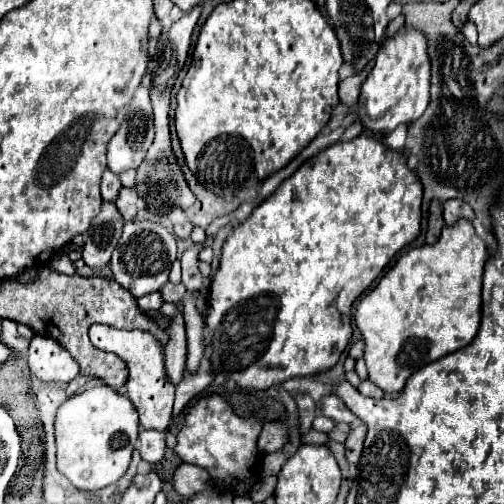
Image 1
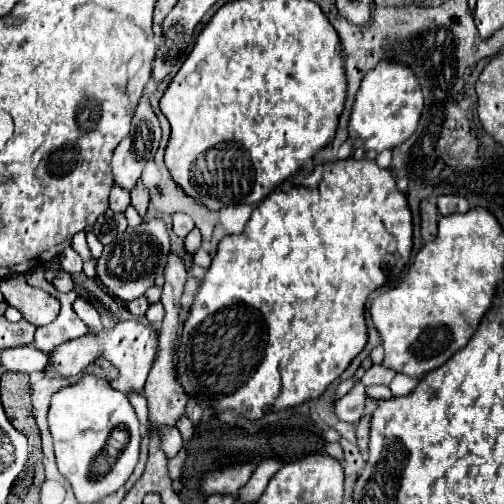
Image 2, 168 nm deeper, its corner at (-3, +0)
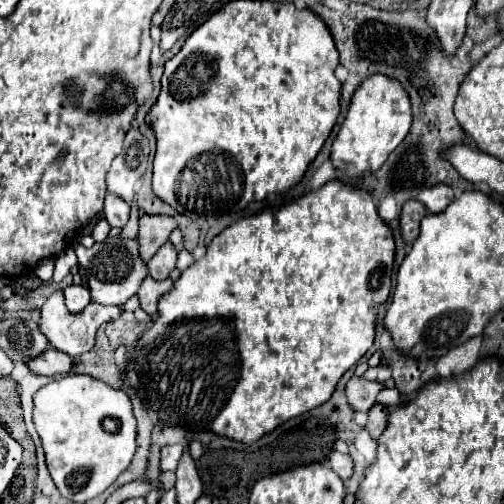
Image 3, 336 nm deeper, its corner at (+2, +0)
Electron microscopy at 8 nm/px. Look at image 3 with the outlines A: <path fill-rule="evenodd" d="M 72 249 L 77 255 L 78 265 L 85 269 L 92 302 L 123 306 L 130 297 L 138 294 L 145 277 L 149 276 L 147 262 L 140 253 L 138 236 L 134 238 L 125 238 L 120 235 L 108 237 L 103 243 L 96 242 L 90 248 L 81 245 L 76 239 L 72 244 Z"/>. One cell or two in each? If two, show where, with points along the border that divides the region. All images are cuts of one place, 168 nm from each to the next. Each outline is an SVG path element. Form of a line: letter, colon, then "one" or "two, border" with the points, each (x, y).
A: one

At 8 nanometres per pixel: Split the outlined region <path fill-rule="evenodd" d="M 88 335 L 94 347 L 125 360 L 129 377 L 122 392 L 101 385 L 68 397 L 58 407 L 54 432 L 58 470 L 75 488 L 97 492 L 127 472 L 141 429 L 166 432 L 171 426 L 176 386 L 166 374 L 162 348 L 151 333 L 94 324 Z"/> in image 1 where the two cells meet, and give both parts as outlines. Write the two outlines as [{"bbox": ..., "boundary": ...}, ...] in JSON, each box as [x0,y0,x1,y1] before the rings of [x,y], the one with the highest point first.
[{"bbox":[88,324,176,432],"boundary":[[[94,324],[88,332],[90,344],[97,349],[114,353],[124,359],[129,377],[126,380],[124,394],[127,394],[133,406],[137,408],[142,430],[166,432],[171,426],[176,386],[170,382],[165,369],[162,348],[157,339],[149,332],[137,329],[117,328],[111,325]]]},{"bbox":[54,385,141,492],"boundary":[[[101,385],[74,394],[60,404],[54,424],[56,465],[75,488],[97,492],[127,472],[141,428],[137,408],[123,391]]]}]

